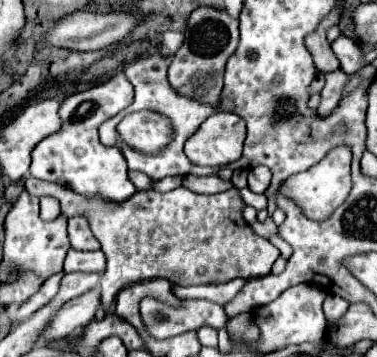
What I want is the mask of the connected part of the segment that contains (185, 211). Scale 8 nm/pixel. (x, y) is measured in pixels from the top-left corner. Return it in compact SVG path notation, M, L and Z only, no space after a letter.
M30 177L26 179L24 187L32 195L50 195L58 199L60 213L64 217L82 213L90 219L90 227L94 235L98 237L102 251L106 255L106 271L102 273L102 279L100 279L100 301L106 313L110 311L118 291L138 281L162 277L176 285L208 285L208 283L216 285L216 283L226 283L236 277L254 279L254 277L268 275L274 261L280 257L280 251L268 239L254 235L250 225L242 219L244 203L236 189L228 189L226 193L216 193L216 195L200 195L186 187L178 187L166 193L158 193L154 190L137 191L124 205L114 205L102 199L86 199L66 187L56 187L54 183L42 183Z

